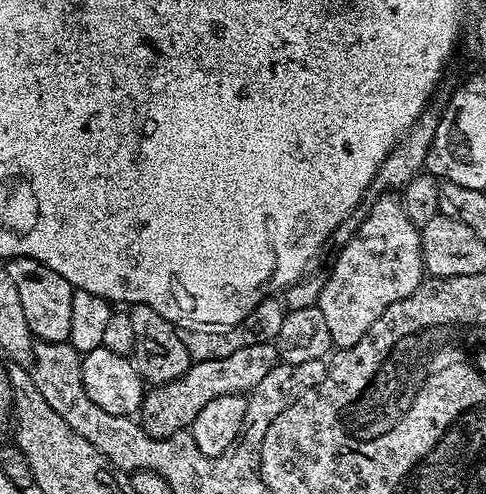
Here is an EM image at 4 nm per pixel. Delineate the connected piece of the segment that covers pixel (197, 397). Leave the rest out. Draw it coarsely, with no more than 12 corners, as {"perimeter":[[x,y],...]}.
{"perimeter":[[270,341],[194,361],[154,385],[144,432],[186,431],[207,403],[251,392],[280,361]]}

